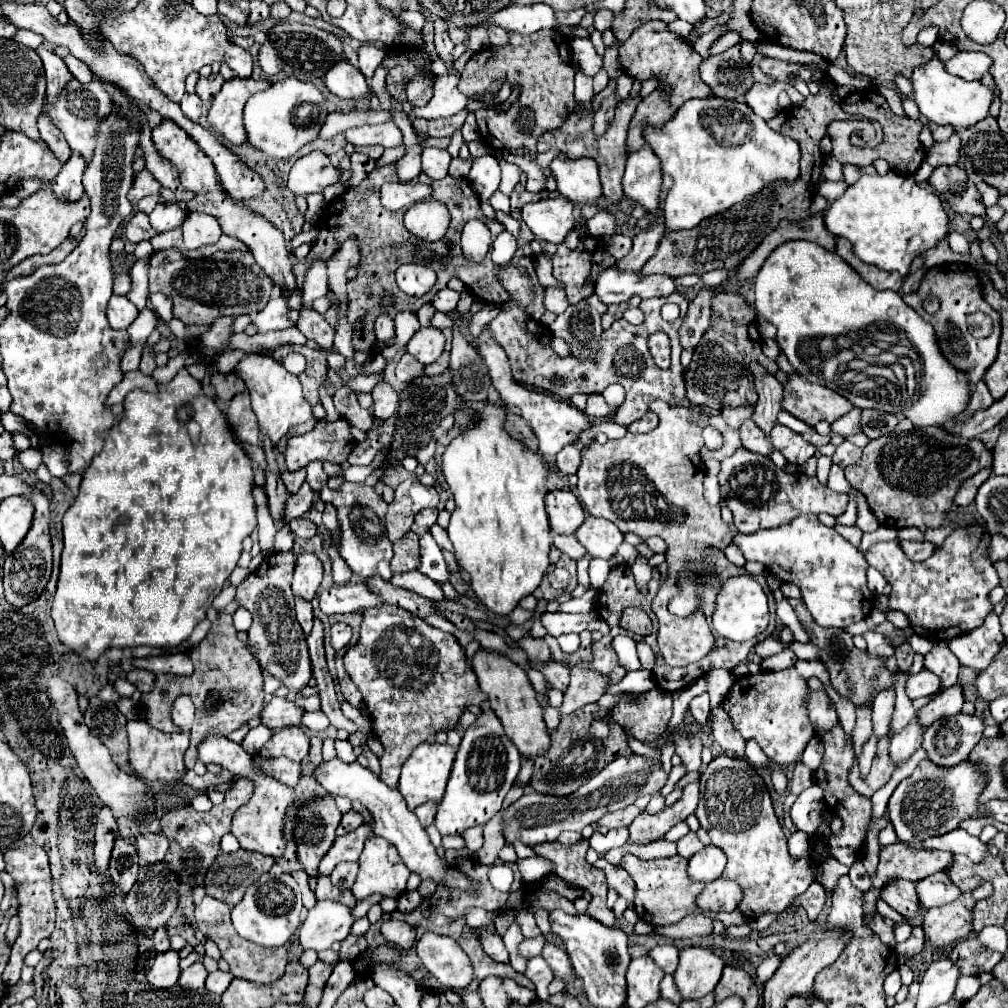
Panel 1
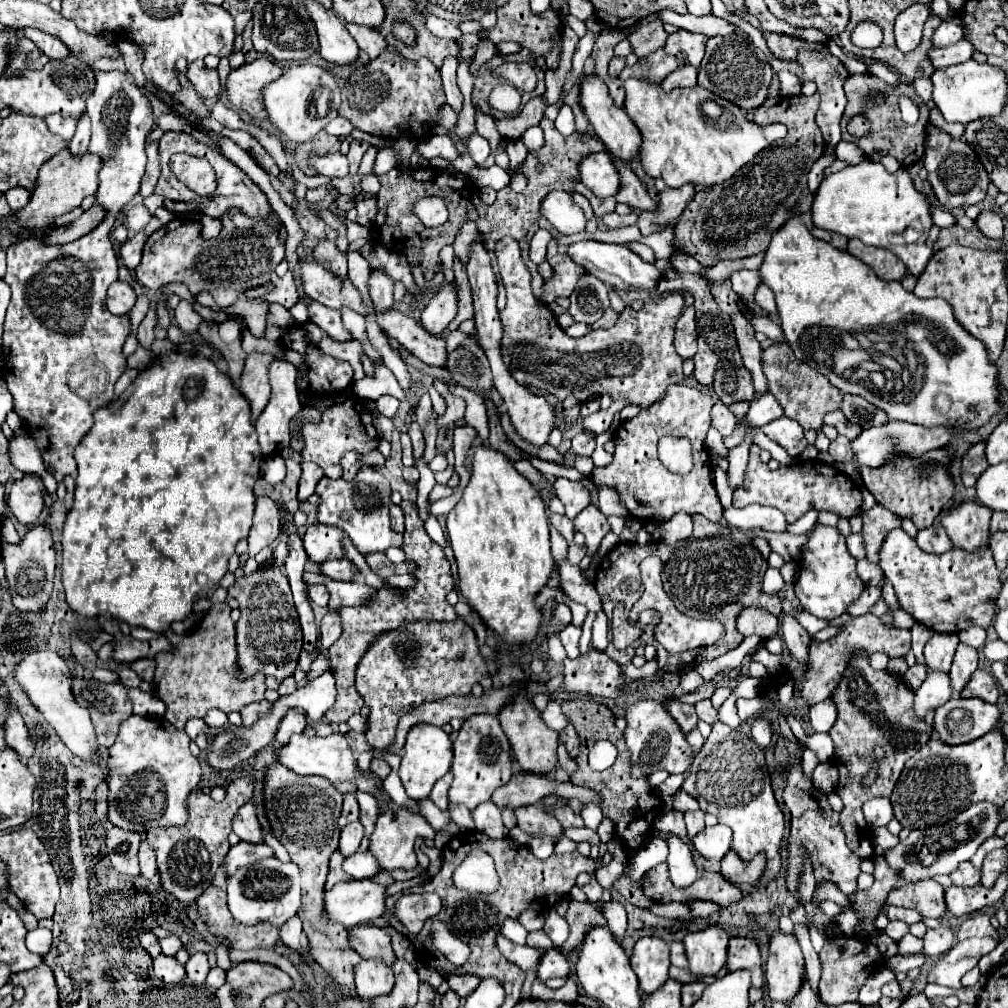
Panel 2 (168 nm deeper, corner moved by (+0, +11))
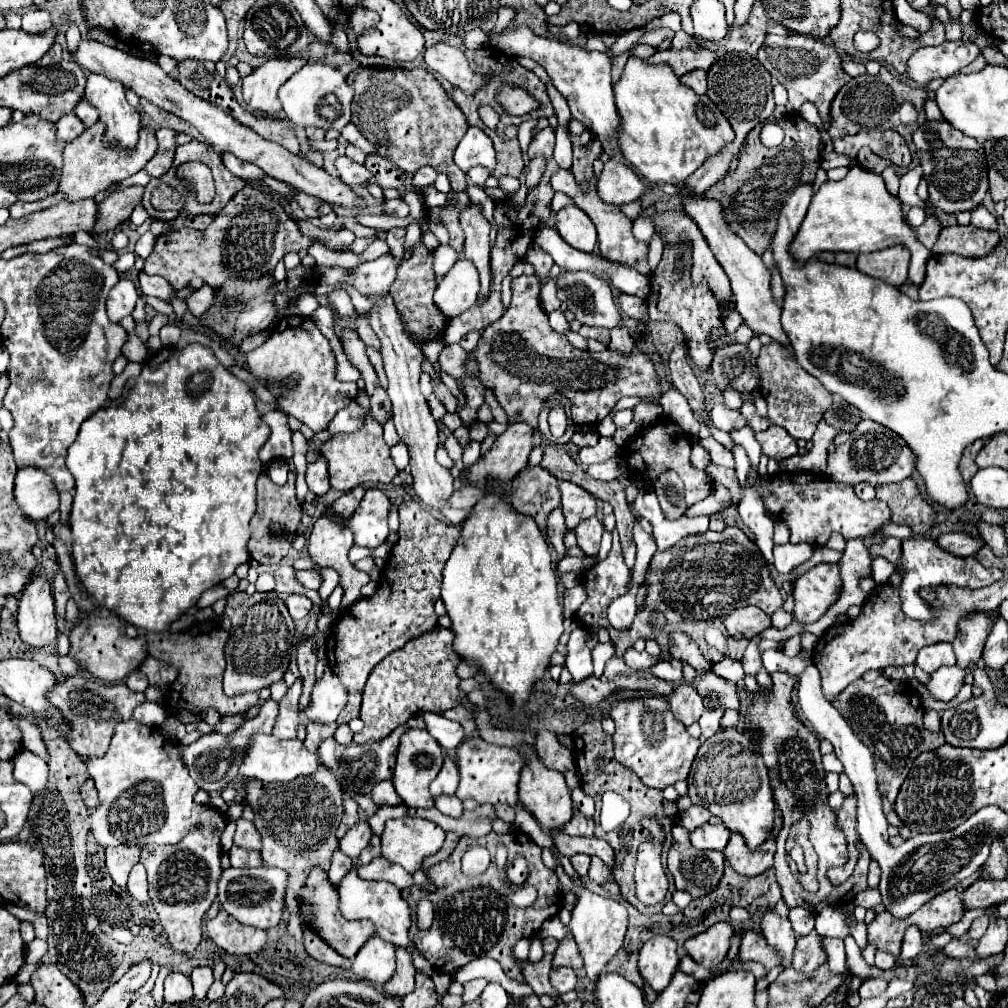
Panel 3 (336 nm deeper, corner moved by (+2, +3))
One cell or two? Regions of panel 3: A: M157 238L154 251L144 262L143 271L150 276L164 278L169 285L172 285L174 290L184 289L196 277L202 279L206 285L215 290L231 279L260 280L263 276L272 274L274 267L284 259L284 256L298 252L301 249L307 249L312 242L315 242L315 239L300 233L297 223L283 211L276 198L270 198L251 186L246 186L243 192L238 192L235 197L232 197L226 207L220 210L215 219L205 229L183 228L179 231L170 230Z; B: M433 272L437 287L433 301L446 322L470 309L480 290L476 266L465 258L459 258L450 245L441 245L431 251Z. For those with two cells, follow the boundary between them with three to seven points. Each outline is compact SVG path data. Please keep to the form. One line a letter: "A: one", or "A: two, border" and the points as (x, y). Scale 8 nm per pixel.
A: one
B: two, border (458, 257), (447, 273), (437, 282)

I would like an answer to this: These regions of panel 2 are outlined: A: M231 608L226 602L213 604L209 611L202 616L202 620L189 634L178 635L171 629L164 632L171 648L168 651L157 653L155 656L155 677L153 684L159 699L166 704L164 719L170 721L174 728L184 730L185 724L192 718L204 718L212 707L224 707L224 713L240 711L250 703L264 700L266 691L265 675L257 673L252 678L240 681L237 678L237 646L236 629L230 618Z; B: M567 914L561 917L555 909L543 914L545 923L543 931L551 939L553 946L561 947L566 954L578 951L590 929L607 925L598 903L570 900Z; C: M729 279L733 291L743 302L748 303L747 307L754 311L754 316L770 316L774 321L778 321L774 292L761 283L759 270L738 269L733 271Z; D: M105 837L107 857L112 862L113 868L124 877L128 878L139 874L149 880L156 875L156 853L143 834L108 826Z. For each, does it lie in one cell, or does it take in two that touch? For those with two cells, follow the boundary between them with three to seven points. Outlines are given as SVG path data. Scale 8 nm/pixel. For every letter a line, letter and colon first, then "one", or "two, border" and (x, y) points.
A: one
B: two, border (565, 917), (568, 925), (568, 935), (561, 946)
C: two, border (761, 284), (756, 288), (754, 300), (767, 315)
D: two, border (144, 837), (139, 844), (137, 853), (139, 873)

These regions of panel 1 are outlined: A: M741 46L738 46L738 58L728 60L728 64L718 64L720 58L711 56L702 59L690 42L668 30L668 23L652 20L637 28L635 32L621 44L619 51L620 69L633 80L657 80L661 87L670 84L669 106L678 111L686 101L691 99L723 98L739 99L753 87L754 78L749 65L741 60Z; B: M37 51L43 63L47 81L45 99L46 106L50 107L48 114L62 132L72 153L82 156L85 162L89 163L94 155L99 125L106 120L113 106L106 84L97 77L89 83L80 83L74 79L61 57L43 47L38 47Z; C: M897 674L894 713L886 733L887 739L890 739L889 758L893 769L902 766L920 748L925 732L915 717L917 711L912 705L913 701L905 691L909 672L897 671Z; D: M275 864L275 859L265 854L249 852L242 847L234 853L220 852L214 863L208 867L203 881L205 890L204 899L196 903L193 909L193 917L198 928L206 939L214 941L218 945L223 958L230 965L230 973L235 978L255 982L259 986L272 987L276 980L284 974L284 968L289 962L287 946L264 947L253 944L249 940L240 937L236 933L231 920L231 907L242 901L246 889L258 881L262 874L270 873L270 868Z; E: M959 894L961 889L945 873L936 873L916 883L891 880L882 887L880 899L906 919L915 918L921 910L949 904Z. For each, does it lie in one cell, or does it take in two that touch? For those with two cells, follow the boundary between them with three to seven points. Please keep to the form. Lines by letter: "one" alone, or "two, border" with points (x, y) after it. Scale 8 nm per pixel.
A: two, border (702, 59), (698, 67), (700, 78), (715, 96)
B: two, border (73, 79), (62, 89), (54, 103), (49, 106)
C: two, border (914, 717), (902, 728), (890, 739)
D: two, border (205, 895), (213, 896), (231, 906)
E: two, border (915, 883), (914, 889), (920, 910)

